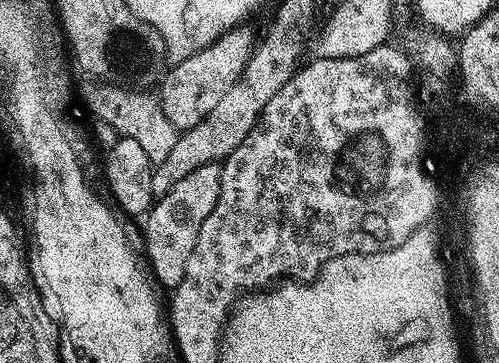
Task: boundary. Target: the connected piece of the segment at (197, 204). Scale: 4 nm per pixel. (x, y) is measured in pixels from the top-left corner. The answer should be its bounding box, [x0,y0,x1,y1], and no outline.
[143,162,220,288]

